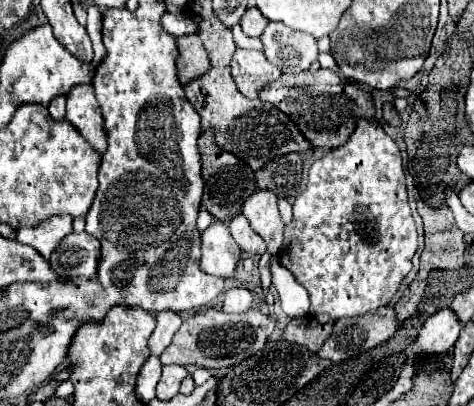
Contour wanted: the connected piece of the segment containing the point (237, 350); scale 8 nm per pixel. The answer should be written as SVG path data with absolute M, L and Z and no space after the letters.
M208 309L188 317L176 337L160 355L162 365L176 363L182 367L204 367L204 369L222 369L238 365L240 361L248 359L256 351L264 347L268 337L272 335L276 321L270 315L260 313L258 309L248 309L238 315L228 315L216 309Z

